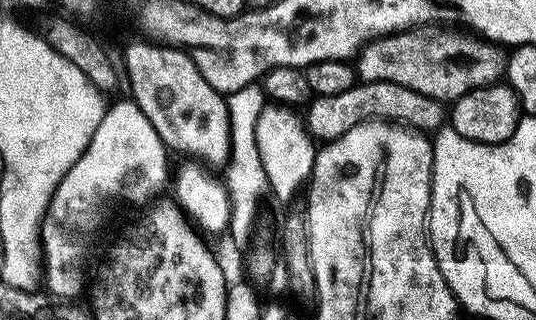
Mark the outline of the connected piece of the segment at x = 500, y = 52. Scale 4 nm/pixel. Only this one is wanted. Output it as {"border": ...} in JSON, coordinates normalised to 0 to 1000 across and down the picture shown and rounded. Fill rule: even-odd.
{"border":[[[772,81],[754,100],[737,100],[713,113],[707,125],[690,125],[674,153],[662,188],[662,225],[679,259],[729,256],[744,269],[759,269],[759,281],[774,281],[774,294],[789,294],[806,313],[843,319],[888,275],[907,275],[910,263],[925,263],[944,234],[946,163],[937,141],[899,119],[873,97],[851,100],[845,88],[793,88]]]}

